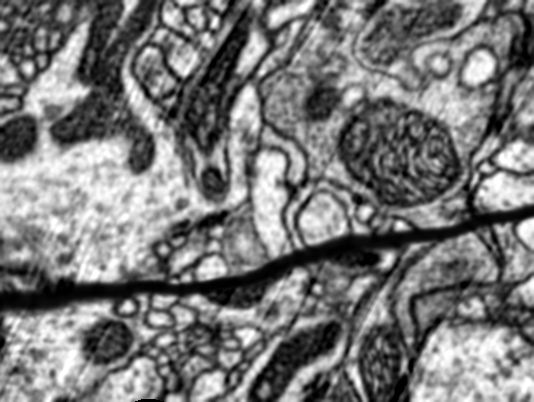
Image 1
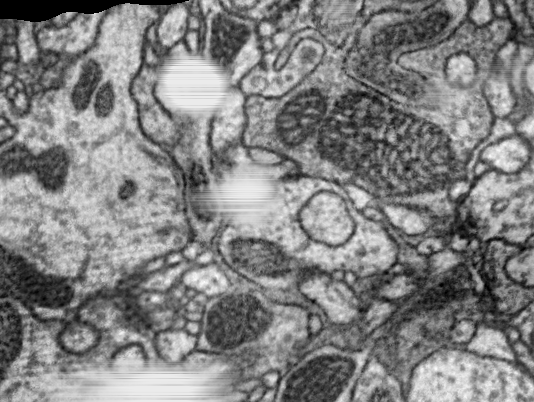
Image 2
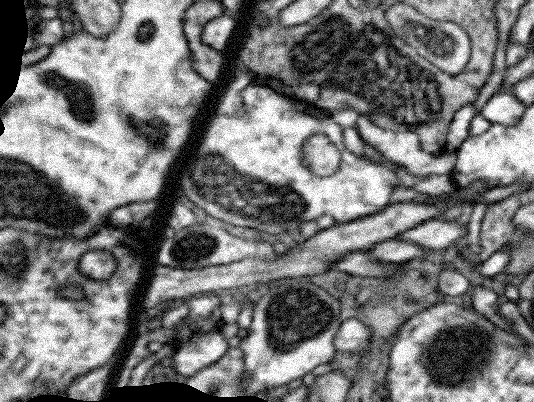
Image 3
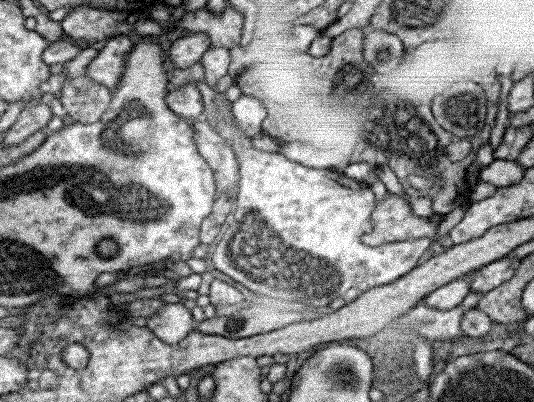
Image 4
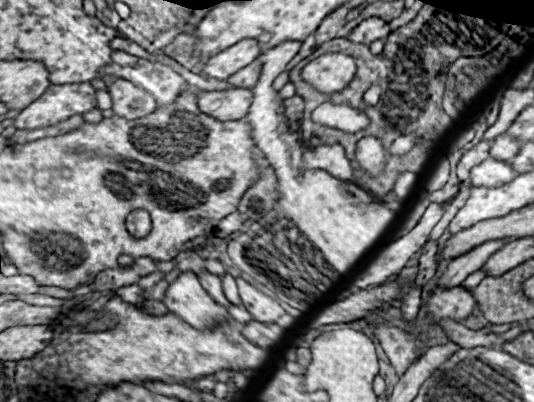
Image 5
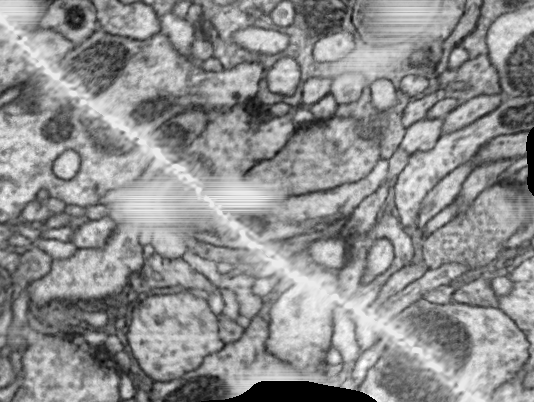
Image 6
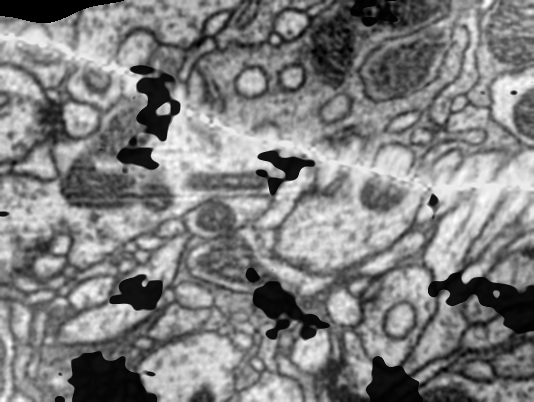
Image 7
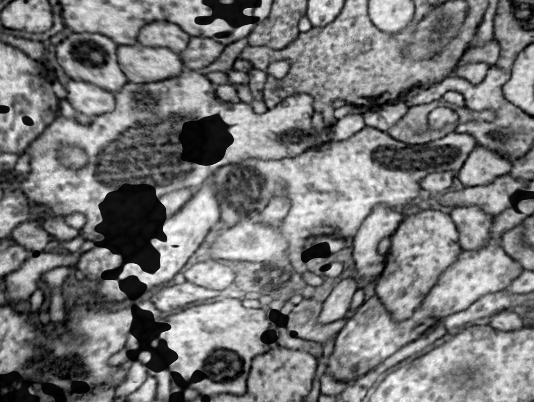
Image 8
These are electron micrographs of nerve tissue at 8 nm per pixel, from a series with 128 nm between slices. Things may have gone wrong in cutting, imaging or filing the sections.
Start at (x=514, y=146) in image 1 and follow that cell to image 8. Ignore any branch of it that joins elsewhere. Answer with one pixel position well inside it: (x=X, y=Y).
(x=436, y=182)

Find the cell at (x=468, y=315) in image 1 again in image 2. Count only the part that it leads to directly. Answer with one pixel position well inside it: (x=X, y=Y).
(x=463, y=331)

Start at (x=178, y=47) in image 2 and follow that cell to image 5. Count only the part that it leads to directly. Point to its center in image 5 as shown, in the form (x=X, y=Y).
(x=321, y=225)

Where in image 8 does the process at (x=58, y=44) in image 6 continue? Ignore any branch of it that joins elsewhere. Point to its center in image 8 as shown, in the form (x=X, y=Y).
(x=90, y=99)

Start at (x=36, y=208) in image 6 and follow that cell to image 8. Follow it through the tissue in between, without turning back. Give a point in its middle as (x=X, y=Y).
(x=56, y=227)

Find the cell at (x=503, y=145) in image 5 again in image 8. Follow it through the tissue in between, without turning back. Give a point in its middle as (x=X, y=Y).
(x=331, y=192)

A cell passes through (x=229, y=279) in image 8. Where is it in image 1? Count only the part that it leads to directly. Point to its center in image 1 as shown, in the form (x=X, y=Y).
(x=211, y=268)

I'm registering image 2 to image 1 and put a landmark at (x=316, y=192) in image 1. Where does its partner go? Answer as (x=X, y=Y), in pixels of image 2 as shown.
(x=310, y=194)

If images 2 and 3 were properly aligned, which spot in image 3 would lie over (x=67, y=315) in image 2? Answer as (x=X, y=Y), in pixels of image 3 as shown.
(x=85, y=243)

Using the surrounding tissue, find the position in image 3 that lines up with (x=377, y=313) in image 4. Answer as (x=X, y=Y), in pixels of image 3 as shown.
(x=344, y=250)

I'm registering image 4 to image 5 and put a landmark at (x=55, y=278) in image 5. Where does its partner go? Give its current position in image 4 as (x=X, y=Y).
(x=15, y=297)

